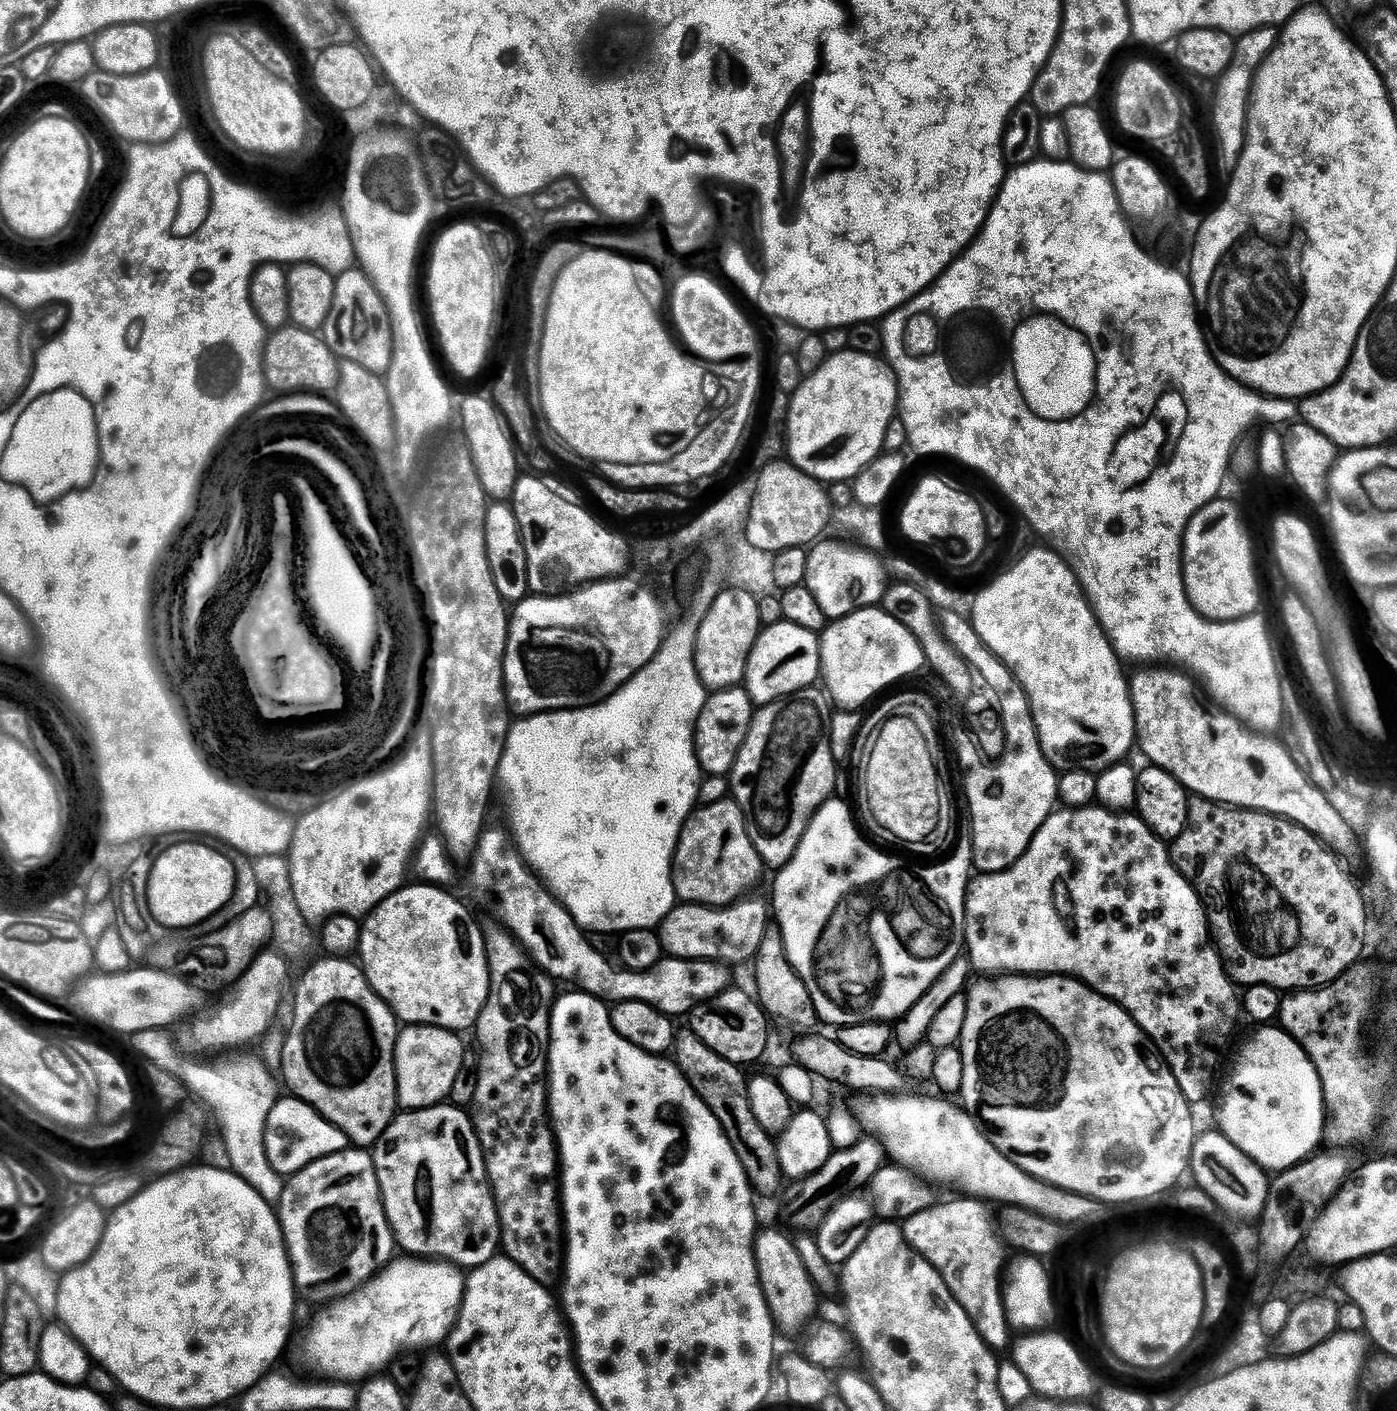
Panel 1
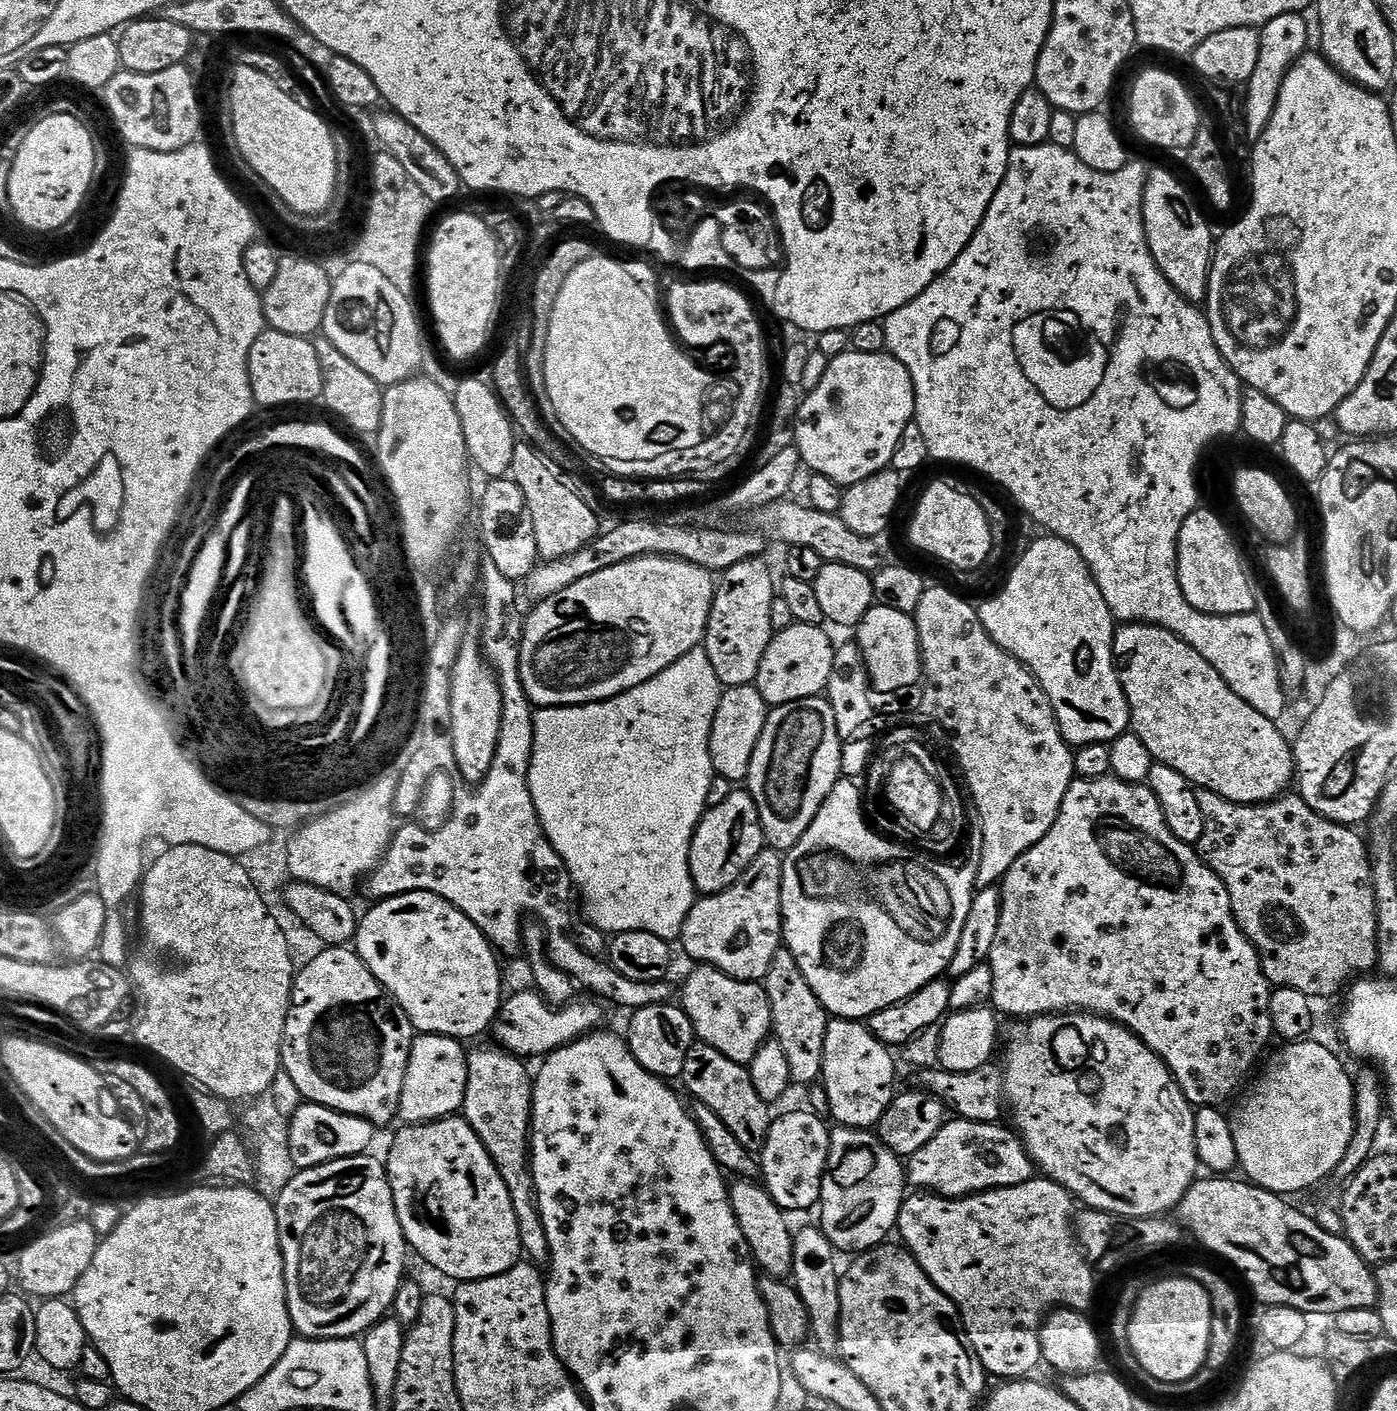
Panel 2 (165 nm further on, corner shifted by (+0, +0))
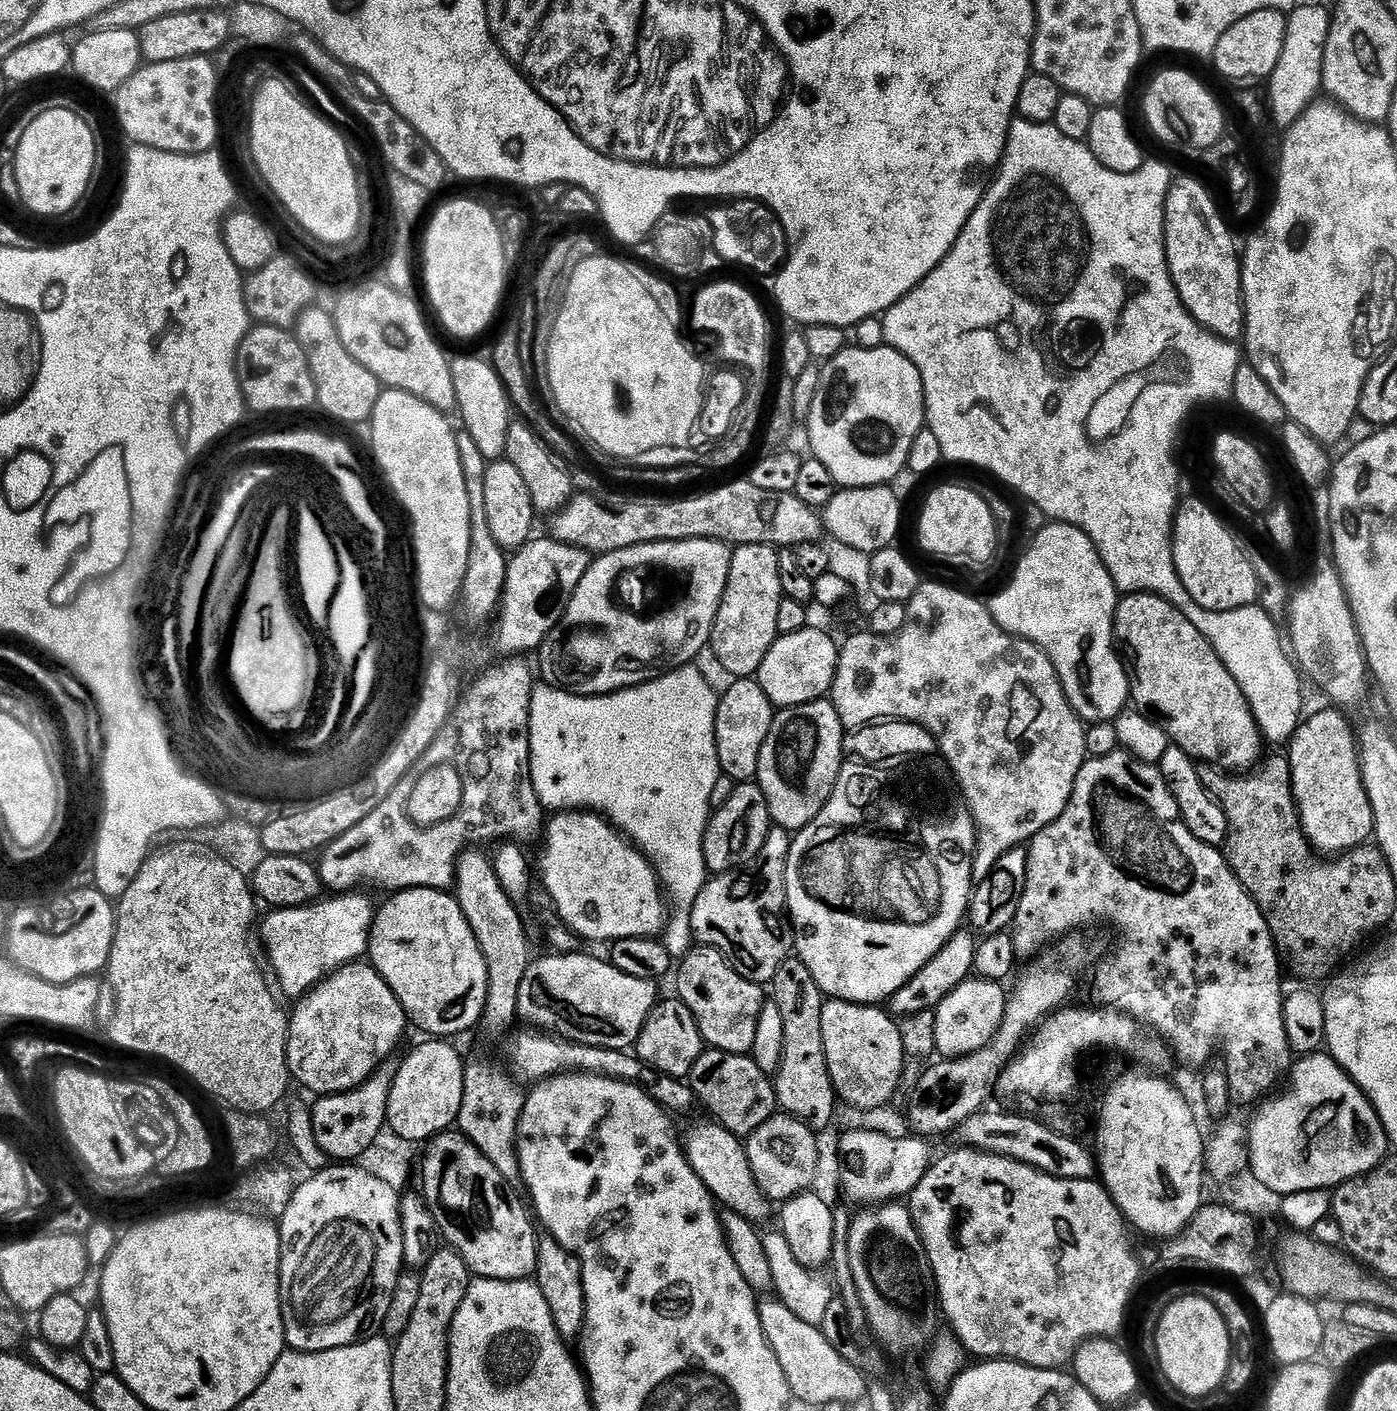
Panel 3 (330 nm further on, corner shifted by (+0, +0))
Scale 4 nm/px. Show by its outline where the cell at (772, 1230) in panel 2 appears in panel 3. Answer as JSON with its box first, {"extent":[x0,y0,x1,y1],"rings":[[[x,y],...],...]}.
{"extent":[682,1122,773,1222],"rings":[[[715,1122],[707,1123],[694,1125],[688,1132],[688,1141],[685,1139],[682,1144],[694,1174],[698,1174],[698,1178],[721,1205],[724,1203],[725,1209],[742,1214],[742,1218],[747,1220],[761,1222],[771,1214],[773,1205],[750,1170],[747,1147],[741,1137],[730,1134],[730,1130]]]}

